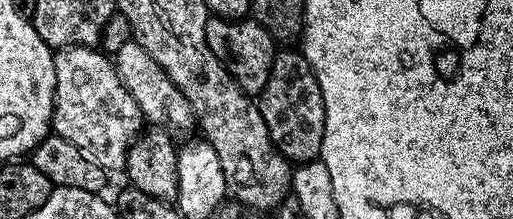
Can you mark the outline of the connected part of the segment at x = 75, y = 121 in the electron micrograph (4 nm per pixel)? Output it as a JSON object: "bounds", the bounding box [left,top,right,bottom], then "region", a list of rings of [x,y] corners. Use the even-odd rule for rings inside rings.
{"bounds":[52,46,145,172],"region":[[[66,46],[54,54],[54,108],[52,109],[52,130],[55,137],[70,140],[74,148],[81,150],[86,157],[94,160],[105,172],[124,170],[128,148],[145,125],[144,113],[138,108],[134,96],[122,84],[116,71],[115,61],[99,49],[90,46]]]}

